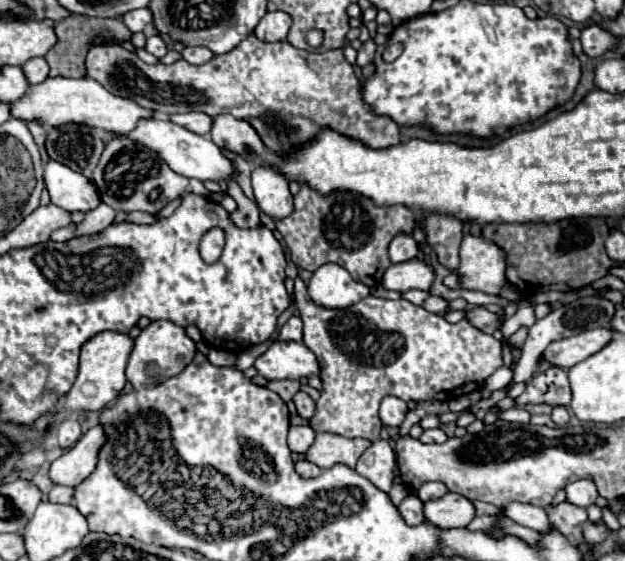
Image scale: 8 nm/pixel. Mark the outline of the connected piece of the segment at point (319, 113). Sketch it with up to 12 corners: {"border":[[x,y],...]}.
{"border":[[254,34],[194,66],[94,46],[86,72],[162,116],[246,120],[274,158],[330,128],[372,150],[344,46]]}

